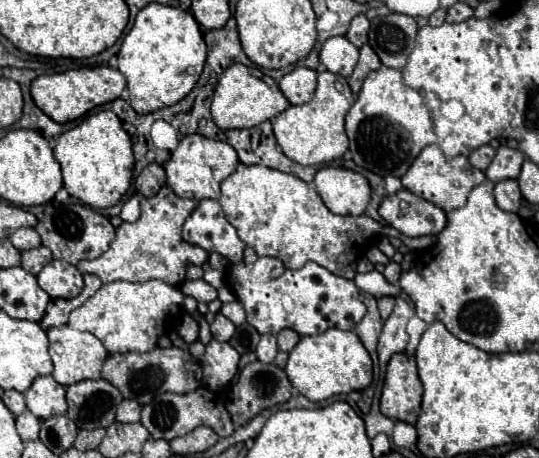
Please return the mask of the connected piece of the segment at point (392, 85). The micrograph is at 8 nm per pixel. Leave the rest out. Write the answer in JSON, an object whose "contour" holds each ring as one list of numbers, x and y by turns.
{"contour":[[380,67,364,79,356,103,346,113,346,135,350,139,354,163,380,177,402,177,418,153,436,141,432,119,422,95,404,85,402,71,390,67]]}

